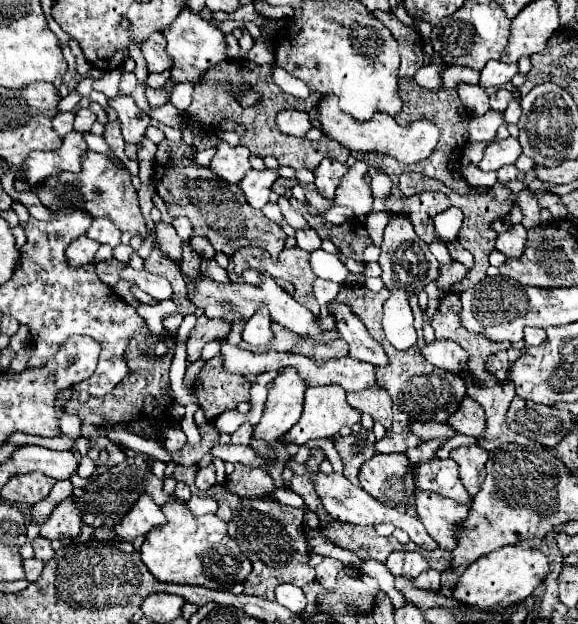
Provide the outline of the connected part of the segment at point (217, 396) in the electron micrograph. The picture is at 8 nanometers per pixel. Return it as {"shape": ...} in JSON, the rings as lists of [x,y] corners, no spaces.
{"shape":[[[220,355],[212,357],[194,381],[194,393],[198,397],[200,409],[206,413],[208,421],[214,421],[220,413],[236,409],[238,403],[248,401],[250,383],[246,377],[230,375],[222,371]]]}

